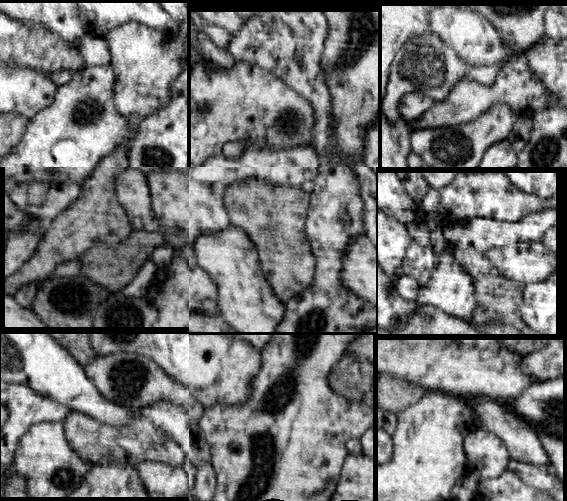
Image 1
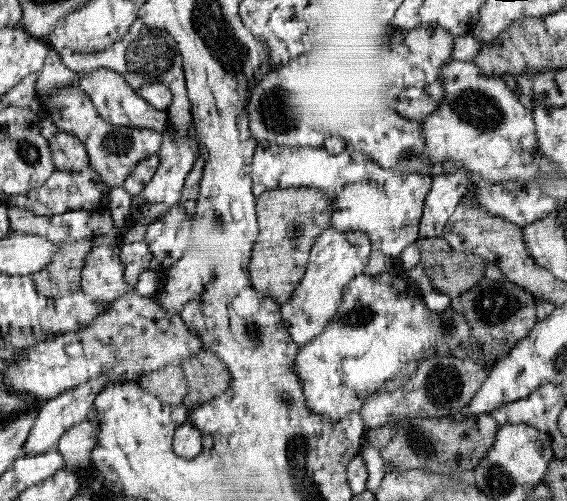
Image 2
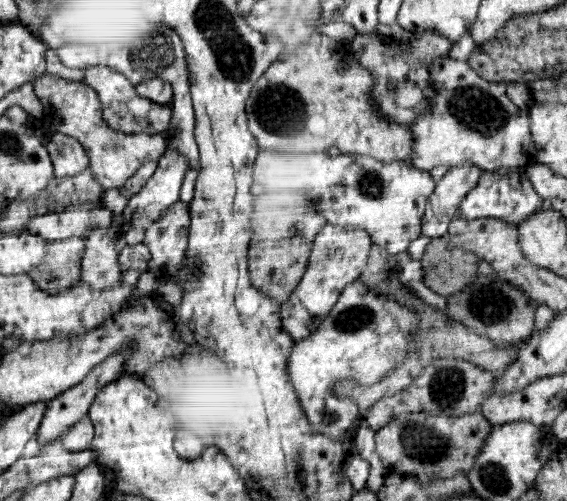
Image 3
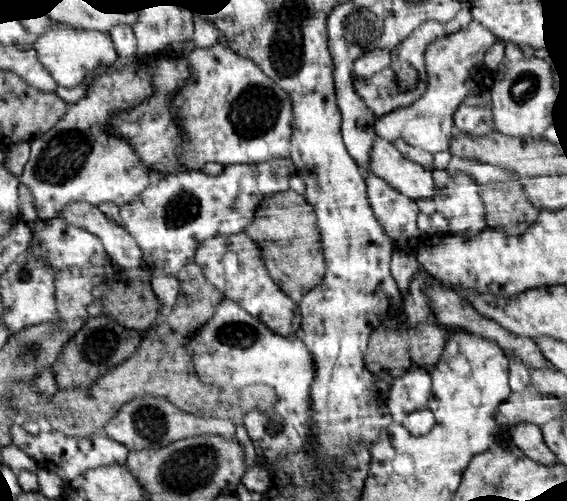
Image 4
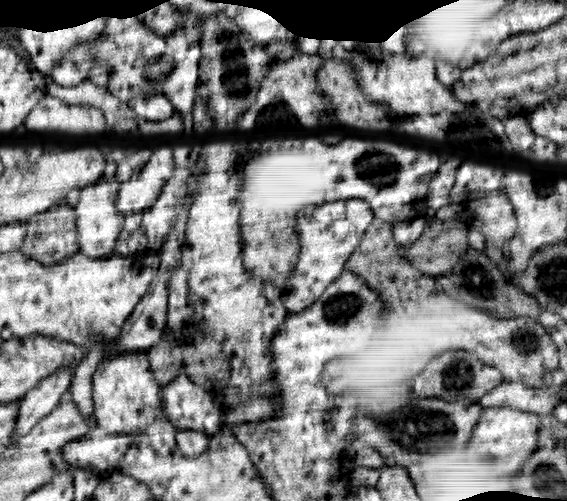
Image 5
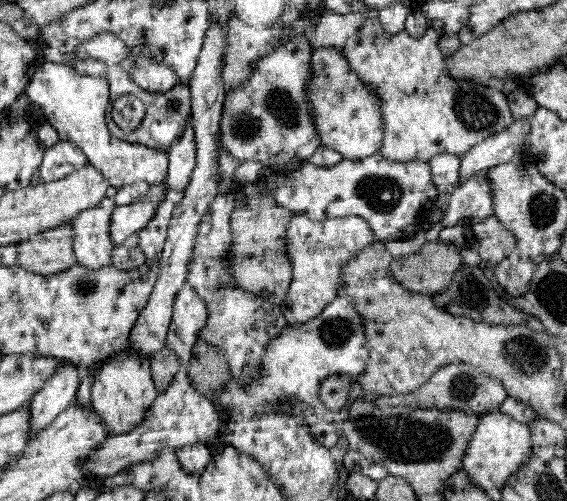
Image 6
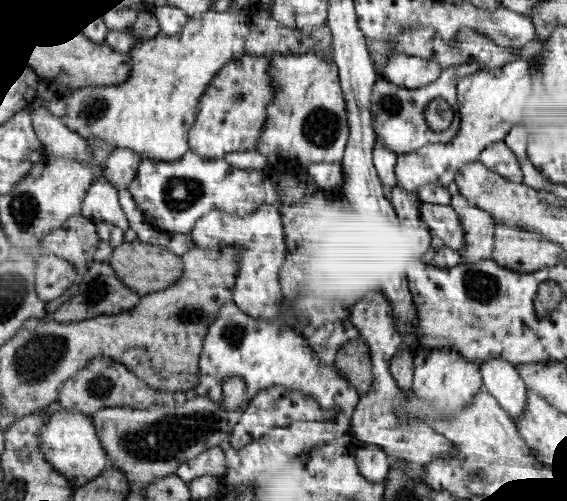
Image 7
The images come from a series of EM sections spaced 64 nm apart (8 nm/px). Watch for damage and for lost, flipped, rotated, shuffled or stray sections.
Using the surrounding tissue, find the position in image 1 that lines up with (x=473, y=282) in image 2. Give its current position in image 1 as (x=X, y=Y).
(x=98, y=275)

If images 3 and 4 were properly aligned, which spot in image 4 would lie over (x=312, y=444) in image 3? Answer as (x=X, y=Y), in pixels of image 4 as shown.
(x=298, y=445)

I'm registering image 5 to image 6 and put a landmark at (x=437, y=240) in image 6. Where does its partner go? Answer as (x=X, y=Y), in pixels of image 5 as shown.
(x=438, y=218)

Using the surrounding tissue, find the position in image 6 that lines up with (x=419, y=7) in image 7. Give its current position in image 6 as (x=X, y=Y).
(x=147, y=7)

